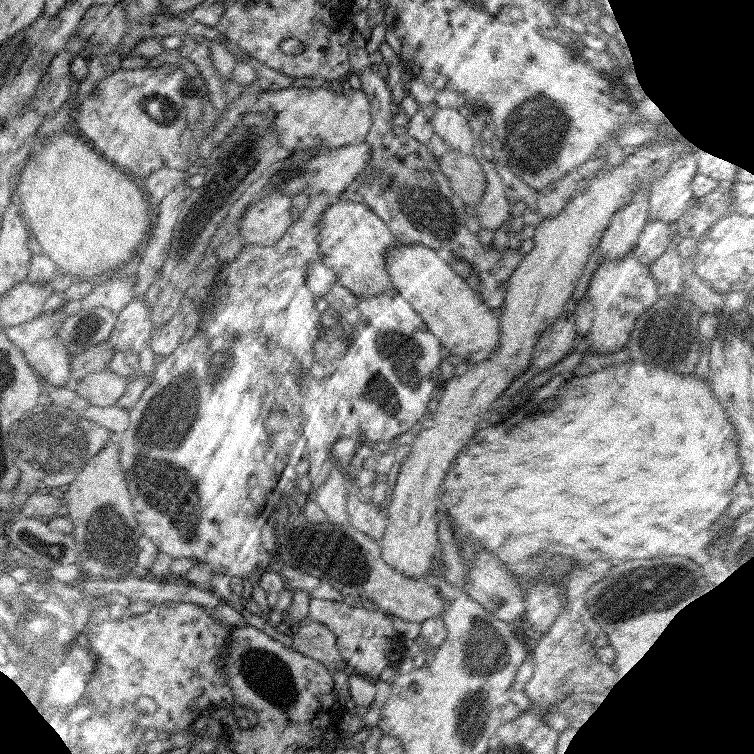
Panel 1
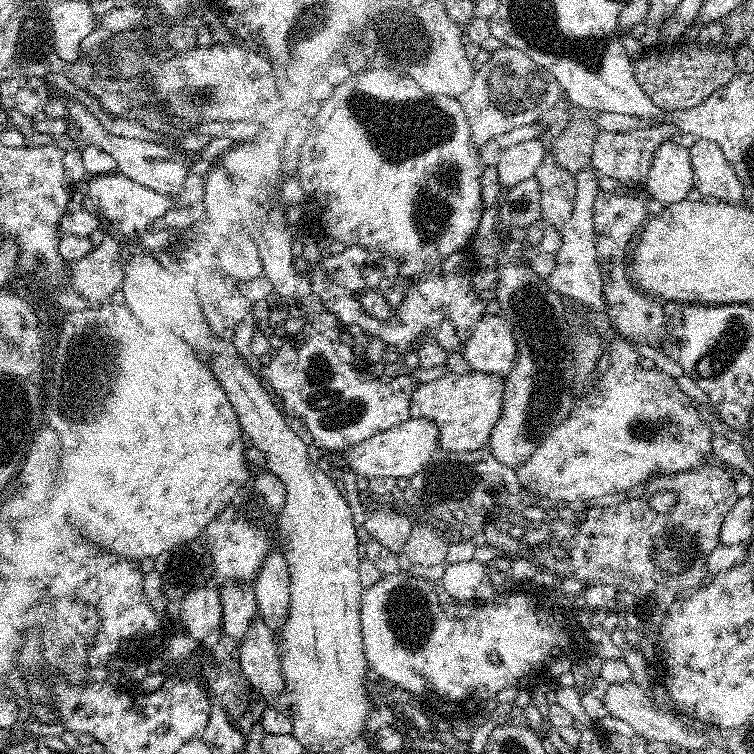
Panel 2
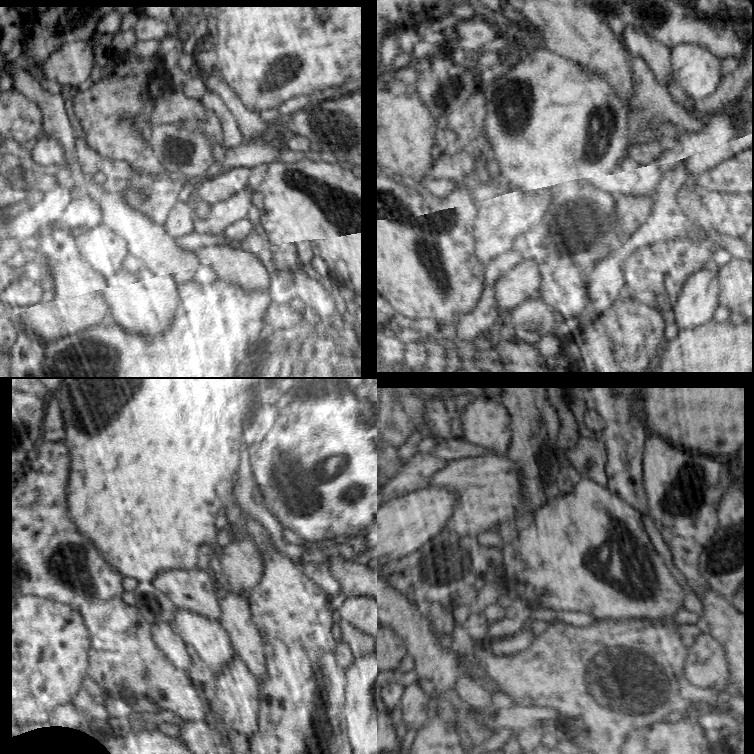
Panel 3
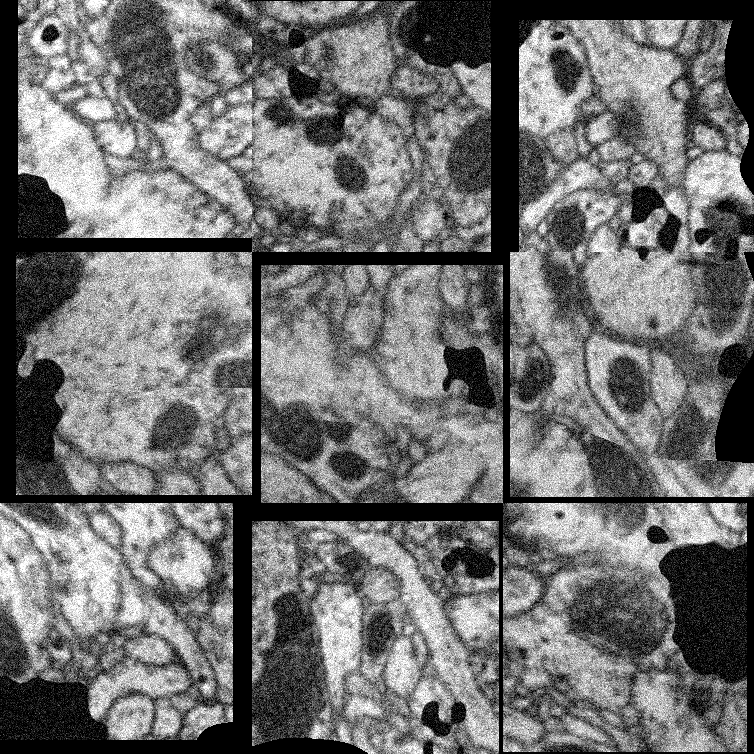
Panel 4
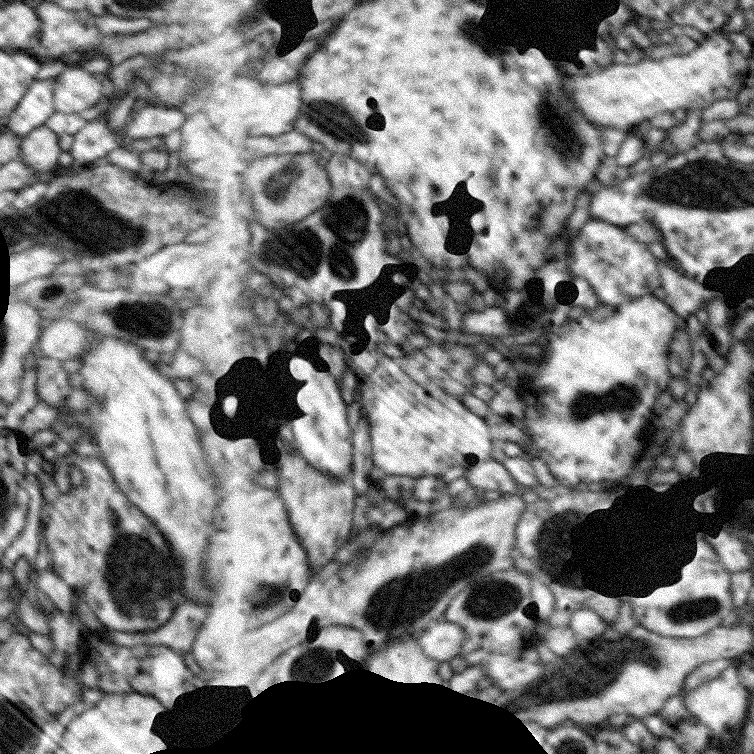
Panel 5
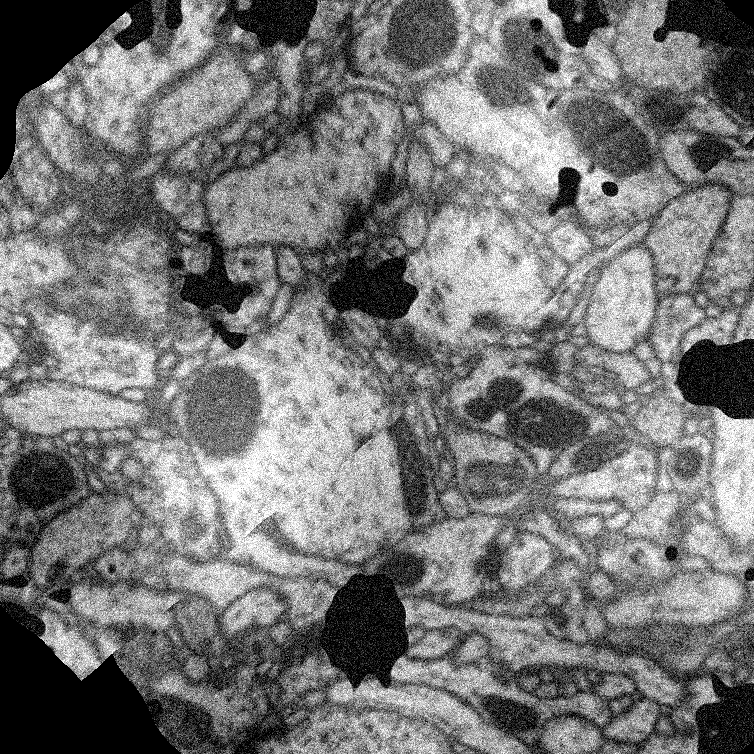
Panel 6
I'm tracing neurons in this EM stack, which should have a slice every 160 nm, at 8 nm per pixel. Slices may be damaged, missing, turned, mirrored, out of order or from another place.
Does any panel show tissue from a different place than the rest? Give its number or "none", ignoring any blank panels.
none

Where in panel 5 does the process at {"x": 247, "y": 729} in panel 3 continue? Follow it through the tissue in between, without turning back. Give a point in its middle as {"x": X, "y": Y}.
{"x": 208, "y": 159}

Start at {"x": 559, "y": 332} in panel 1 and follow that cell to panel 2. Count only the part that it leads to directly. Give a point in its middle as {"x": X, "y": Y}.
{"x": 268, "y": 484}

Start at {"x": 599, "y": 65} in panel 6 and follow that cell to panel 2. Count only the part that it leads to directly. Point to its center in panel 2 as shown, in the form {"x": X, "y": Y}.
{"x": 672, "y": 178}

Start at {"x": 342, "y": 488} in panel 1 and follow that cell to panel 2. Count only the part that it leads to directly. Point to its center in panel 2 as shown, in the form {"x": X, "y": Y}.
{"x": 242, "y": 260}

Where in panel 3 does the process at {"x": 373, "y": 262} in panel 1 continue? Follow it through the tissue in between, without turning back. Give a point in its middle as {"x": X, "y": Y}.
{"x": 490, "y": 488}

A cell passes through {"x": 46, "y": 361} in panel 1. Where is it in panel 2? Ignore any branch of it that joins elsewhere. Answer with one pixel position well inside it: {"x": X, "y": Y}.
{"x": 624, "y": 156}

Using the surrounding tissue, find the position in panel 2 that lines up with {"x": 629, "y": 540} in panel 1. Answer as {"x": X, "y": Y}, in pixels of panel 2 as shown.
{"x": 64, "y": 464}

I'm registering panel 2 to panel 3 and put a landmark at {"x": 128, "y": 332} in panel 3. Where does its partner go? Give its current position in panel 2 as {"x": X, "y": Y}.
{"x": 132, "y": 297}

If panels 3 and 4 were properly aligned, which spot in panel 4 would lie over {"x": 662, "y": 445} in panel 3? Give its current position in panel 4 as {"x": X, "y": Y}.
{"x": 594, "y": 348}

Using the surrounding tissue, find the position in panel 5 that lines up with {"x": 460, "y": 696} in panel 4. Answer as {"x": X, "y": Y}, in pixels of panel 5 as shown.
{"x": 58, "y": 398}

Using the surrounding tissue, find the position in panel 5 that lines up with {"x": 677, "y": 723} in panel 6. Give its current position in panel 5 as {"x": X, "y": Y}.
{"x": 19, "y": 156}

